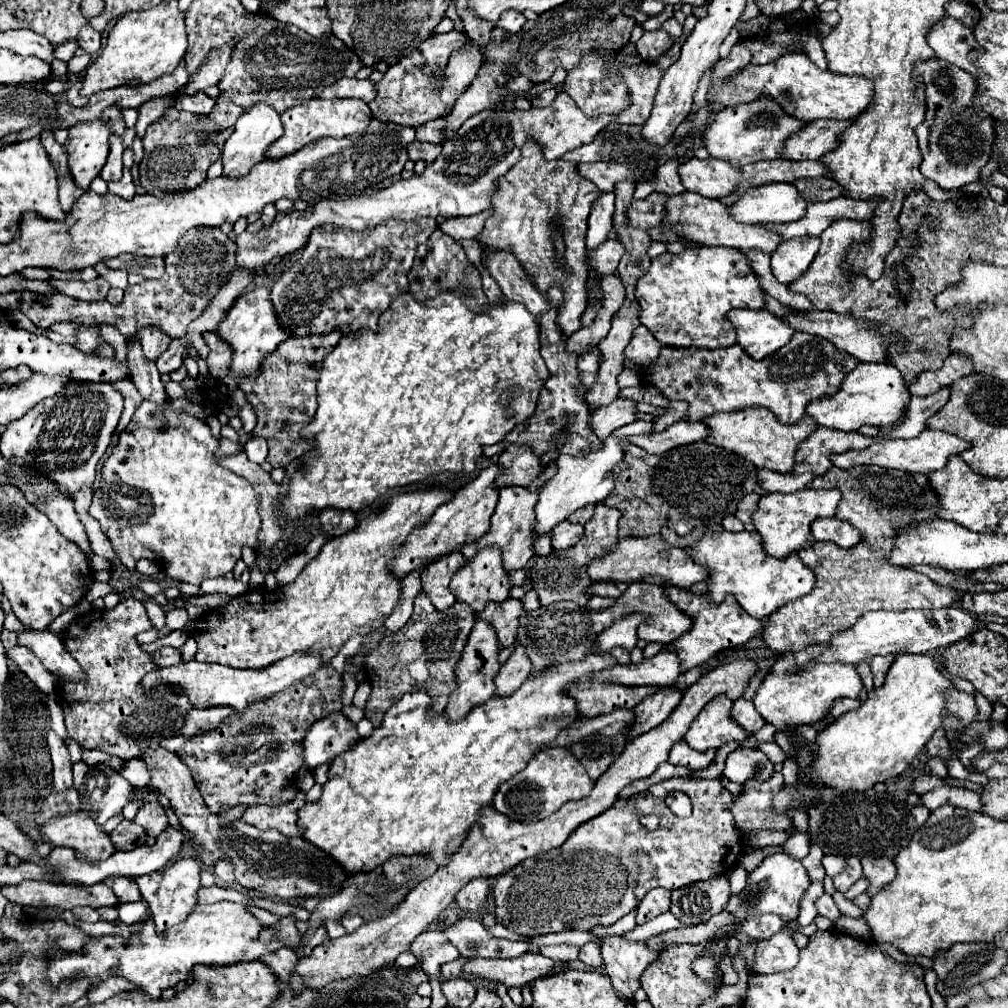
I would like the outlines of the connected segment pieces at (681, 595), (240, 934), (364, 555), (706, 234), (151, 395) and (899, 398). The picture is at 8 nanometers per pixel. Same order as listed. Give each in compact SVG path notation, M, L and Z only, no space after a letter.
M666 585L664 595L670 599L670 603L674 603L682 613L686 613L692 619L692 629L666 647L668 651L674 651L678 655L682 673L686 673L688 669L692 669L696 665L706 663L710 657L714 657L722 649L730 649L730 647L746 643L762 627L762 623L758 619L754 619L754 617L746 615L746 611L742 611L742 607L738 605L738 601L734 597L726 597L724 603L714 605L704 595L700 595L700 597L690 595L684 589L678 589L674 585Z
M220 901L214 905L196 905L192 915L188 915L188 919L182 925L166 931L164 939L156 935L152 921L148 921L146 925L136 923L136 927L142 929L140 935L132 935L128 943L124 943L124 939L120 937L98 937L92 943L88 943L82 953L66 955L62 951L50 951L52 953L50 967L48 967L50 981L54 985L60 985L72 975L84 971L90 977L92 985L98 985L106 981L110 975L114 975L114 965L116 965L118 967L116 973L120 977L126 977L128 981L140 985L140 991L148 993L152 999L158 999L162 989L174 987L178 981L184 981L188 973L192 973L194 965L198 963L228 965L234 961L260 959L266 951L278 951L278 947L290 947L292 951L296 951L298 957L310 957L314 947L330 941L326 927L318 927L306 943L300 941L294 945L286 945L280 939L260 941L260 931L264 929L264 925L244 905L230 903L230 901Z
M444 489L400 493L380 513L360 521L354 531L328 539L292 583L274 591L248 589L232 597L222 611L208 611L192 625L192 637L198 643L194 659L236 669L260 669L298 651L314 651L330 661L350 637L376 631L392 613L402 583L388 571L386 563L398 553L410 531L420 527L452 495Z
M684 191L680 195L668 197L666 219L662 219L662 223L682 223L682 231L674 231L674 233L700 245L726 245L726 247L736 247L736 249L760 249L768 255L774 253L774 249L782 241L780 235L774 235L760 225L736 223L728 211L730 207L722 205L718 199L706 199L698 193Z
M128 339L128 365L132 371L132 383L136 385L136 389L140 391L140 395L144 399L156 401L158 405L166 403L166 393L164 393L164 385L160 381L160 373L156 369L156 363L146 359L142 353L140 343L134 343L132 339Z
M858 363L854 371L842 381L838 395L824 395L822 399L812 399L806 413L818 423L818 427L840 429L840 431L858 431L862 425L896 425L904 415L904 409L910 401L908 387L900 371L888 363Z

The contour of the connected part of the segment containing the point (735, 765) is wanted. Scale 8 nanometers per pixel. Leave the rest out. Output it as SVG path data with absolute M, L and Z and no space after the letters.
M738 747L726 757L724 777L728 777L734 783L744 783L748 779L770 779L774 773L772 761L760 751L760 749L746 749Z

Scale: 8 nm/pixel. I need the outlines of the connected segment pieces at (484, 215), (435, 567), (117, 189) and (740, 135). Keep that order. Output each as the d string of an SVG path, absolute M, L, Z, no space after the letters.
M492 209L482 211L482 213L474 215L474 217L452 217L452 219L446 219L446 221L440 225L440 229L442 229L446 235L454 237L454 239L474 239L474 237L478 237L478 233L482 231L484 221L486 221L490 215L492 215Z
M450 553L438 559L438 563L430 563L430 567L426 567L426 571L420 575L422 591L430 597L436 611L444 611L456 601L456 597L448 591L448 585L454 571L458 571L462 565L466 565L462 553Z
M124 169L124 175L122 175L120 181L108 185L108 193L114 193L114 195L118 195L118 197L122 197L122 199L132 199L132 197L136 195L130 169Z
M756 99L746 105L726 107L710 123L704 135L704 147L710 157L728 161L732 167L744 167L762 159L778 159L784 141L804 127L802 121L784 113L784 109L774 103L774 99Z

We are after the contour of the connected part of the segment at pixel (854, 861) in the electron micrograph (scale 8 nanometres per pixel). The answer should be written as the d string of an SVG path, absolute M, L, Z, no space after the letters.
M848 857L848 869L842 871L838 877L834 877L834 887L840 893L846 893L858 879L862 877L862 865L860 865L860 857Z

